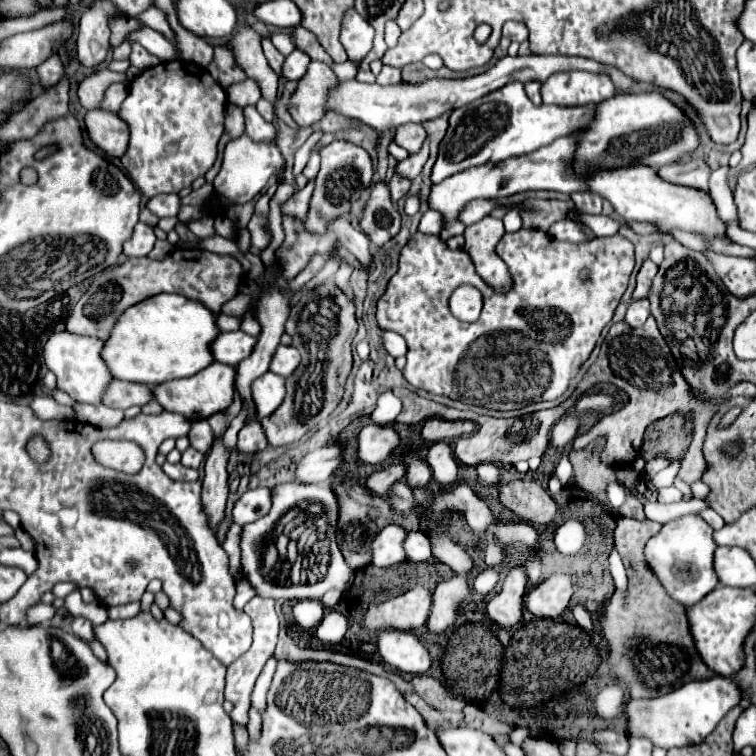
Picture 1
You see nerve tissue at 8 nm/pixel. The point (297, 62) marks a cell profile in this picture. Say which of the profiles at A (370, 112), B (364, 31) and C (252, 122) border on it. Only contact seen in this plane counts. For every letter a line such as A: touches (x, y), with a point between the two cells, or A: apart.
A: apart
B: apart
C: apart

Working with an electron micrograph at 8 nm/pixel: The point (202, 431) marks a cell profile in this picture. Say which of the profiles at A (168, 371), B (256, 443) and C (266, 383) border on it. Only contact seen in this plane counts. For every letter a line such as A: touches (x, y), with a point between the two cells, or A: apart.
A: apart
B: apart
C: apart

